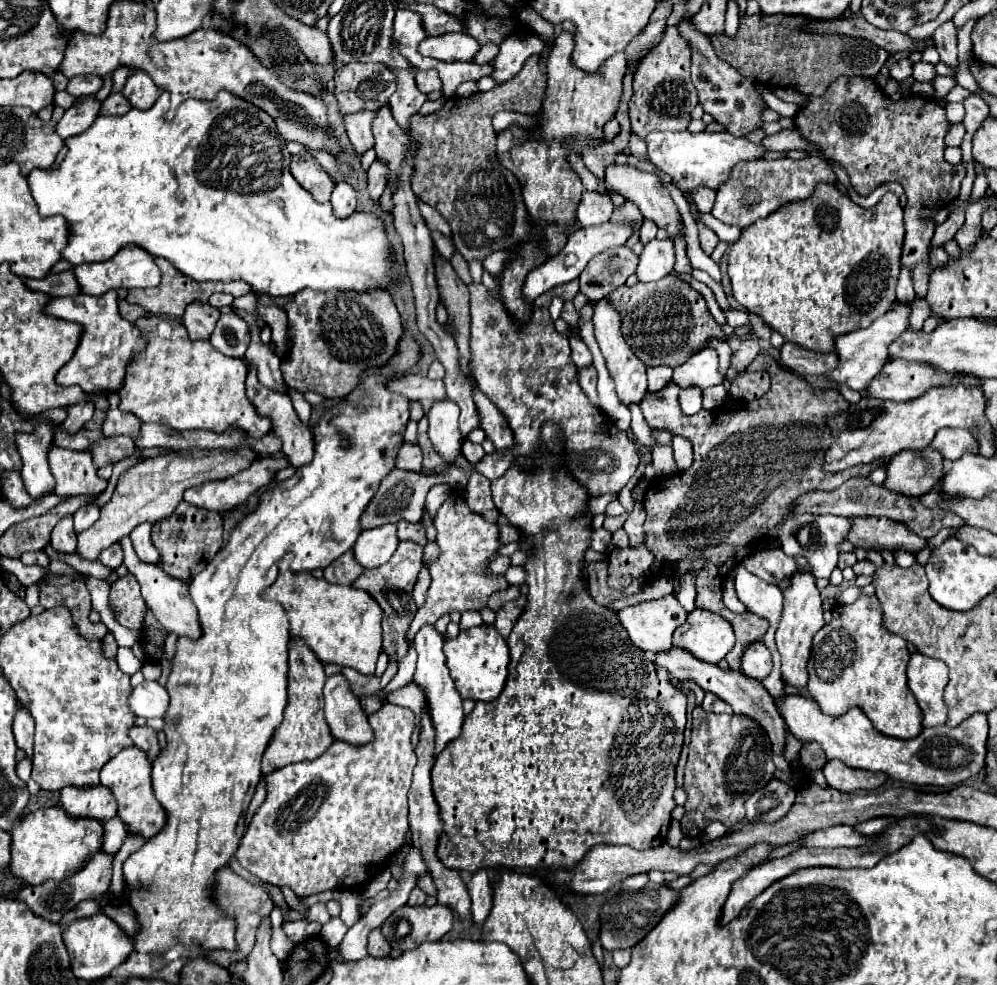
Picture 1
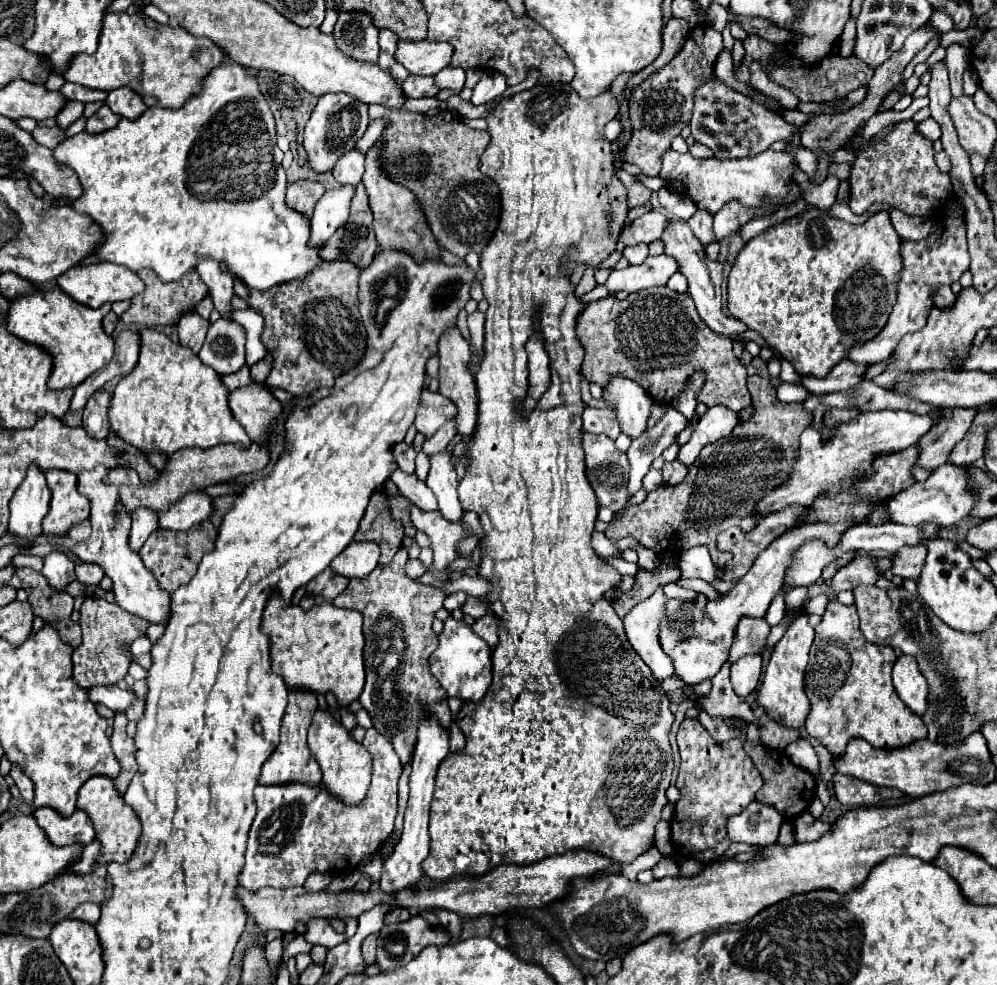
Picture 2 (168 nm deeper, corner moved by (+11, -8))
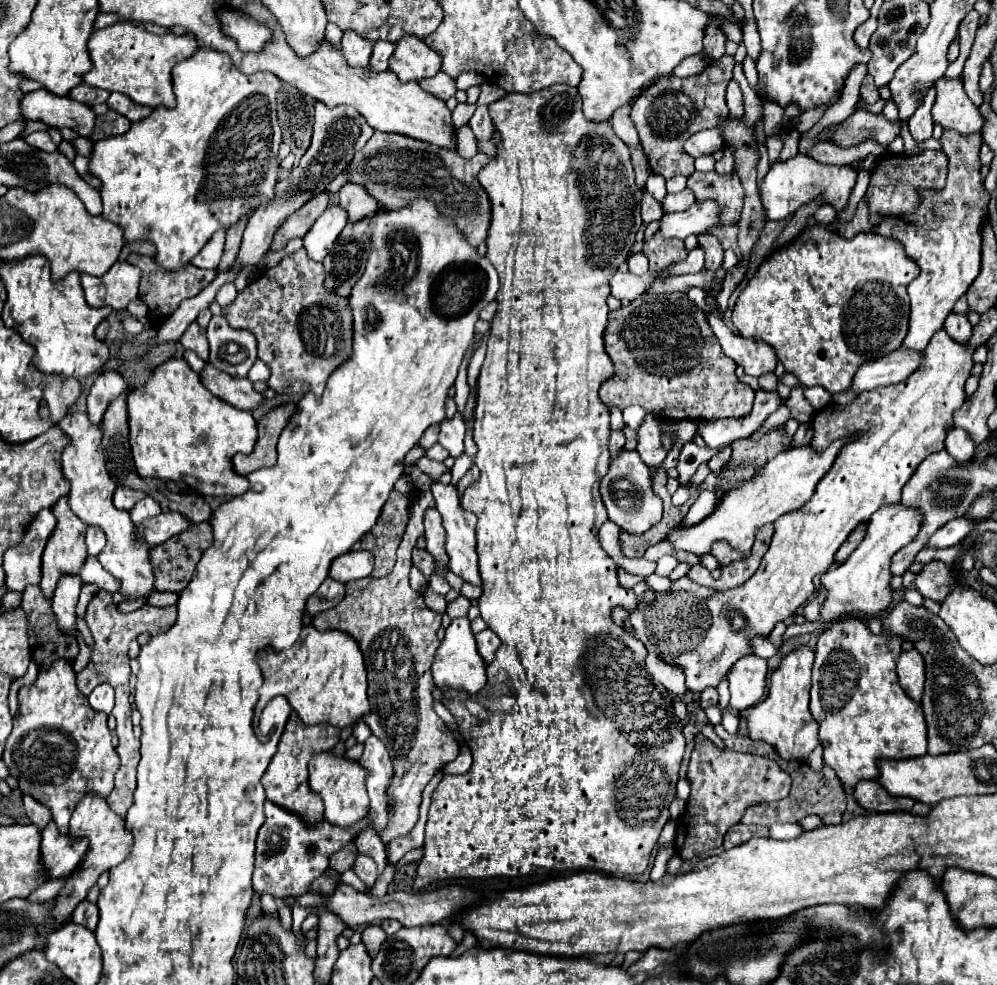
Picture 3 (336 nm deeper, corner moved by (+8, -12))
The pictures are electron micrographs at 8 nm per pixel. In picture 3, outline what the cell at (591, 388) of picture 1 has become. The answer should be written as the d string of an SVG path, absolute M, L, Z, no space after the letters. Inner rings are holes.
M612 430L612 436L610 436L610 454L612 454L612 458L620 456L620 452L624 450L624 444L626 444L624 434L622 434L622 432Z

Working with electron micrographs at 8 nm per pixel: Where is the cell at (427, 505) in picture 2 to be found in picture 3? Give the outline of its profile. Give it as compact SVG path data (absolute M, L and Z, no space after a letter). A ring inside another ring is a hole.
M436 508L426 510L424 526L426 526L426 534L424 534L426 536L426 550L432 554L436 570L450 570L448 554L446 554L446 548L444 548L446 532L444 532L444 526L442 526L442 520L440 520L440 512Z

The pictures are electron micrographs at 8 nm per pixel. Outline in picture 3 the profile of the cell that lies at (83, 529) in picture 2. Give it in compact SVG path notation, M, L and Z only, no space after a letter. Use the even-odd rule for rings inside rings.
M88 526L86 531L86 546L88 554L90 554L90 556L98 556L100 550L104 548L104 544L106 544L106 538L104 538L102 528Z

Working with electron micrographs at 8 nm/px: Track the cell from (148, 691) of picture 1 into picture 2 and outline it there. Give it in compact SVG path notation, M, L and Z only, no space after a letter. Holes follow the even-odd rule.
M95 686L91 688L91 700L97 704L105 704L113 712L127 712L137 700L135 690L121 690L117 686Z

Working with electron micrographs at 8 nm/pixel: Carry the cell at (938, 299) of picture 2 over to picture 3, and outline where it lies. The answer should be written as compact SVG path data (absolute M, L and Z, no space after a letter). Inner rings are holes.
M950 314L946 318L944 330L948 332L948 336L952 336L952 340L956 340L958 344L968 344L968 340L972 338L972 324L968 322L968 318L964 314Z

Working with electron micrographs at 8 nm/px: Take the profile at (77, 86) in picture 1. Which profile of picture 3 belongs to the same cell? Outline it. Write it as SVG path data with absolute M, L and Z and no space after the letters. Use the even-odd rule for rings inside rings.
M80 84L80 86L76 86L76 88L70 92L70 98L72 98L72 100L82 102L82 104L88 104L88 106L104 104L104 102L108 100L108 96L110 96L108 90L94 88L94 86L88 86L88 84Z

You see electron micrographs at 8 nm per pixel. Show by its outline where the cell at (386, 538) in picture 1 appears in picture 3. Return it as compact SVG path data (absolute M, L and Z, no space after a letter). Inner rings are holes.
M348 552L338 556L330 566L330 578L340 580L342 584L360 580L370 576L374 564L372 564L372 552Z

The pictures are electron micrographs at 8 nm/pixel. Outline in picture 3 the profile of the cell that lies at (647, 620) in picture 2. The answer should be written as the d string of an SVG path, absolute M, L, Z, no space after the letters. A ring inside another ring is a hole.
M652 652L648 654L646 668L660 684L664 684L664 688L668 692L672 692L676 696L682 696L682 694L688 692L688 688L684 684L684 672L680 668L674 668L674 666L662 662L656 654L652 654Z

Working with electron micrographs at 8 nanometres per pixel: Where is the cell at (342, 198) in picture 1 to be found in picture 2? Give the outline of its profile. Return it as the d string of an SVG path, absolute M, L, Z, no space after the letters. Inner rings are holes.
M349 184L327 190L321 200L315 206L313 218L311 218L311 236L313 244L325 244L333 232L345 224L349 216L349 204L355 194L355 188L349 188Z

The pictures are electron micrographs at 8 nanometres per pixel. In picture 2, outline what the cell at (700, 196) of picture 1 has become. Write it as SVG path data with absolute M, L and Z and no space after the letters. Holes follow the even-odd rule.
M697 210L697 212L687 220L687 224L689 224L689 228L693 230L693 234L699 238L701 244L713 242L713 230L711 230L713 216L709 216L709 212Z

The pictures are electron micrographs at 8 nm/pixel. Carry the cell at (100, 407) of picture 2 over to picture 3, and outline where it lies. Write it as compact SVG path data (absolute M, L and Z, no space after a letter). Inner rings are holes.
M106 368L98 374L88 394L88 416L94 424L102 422L102 414L106 412L112 398L120 396L128 388L122 374L114 368Z

